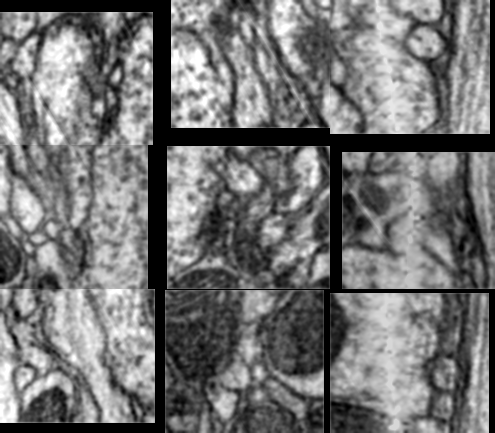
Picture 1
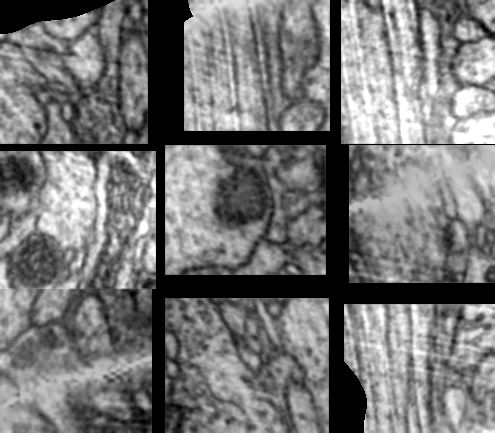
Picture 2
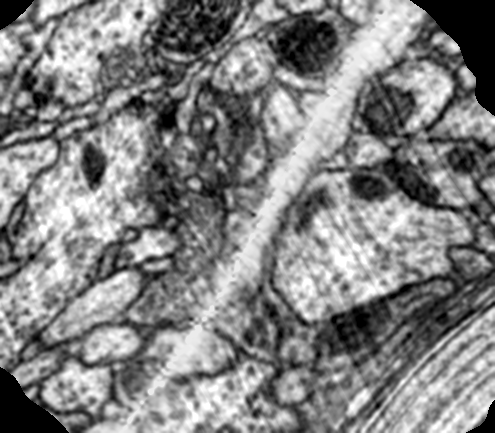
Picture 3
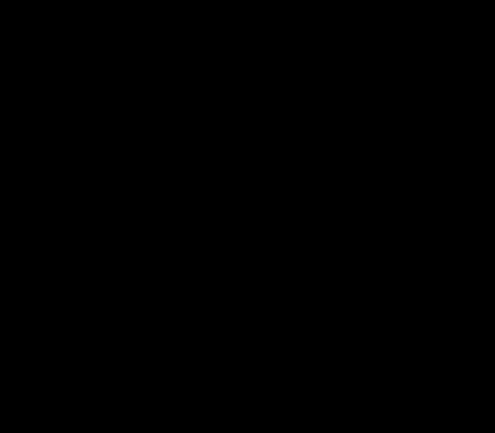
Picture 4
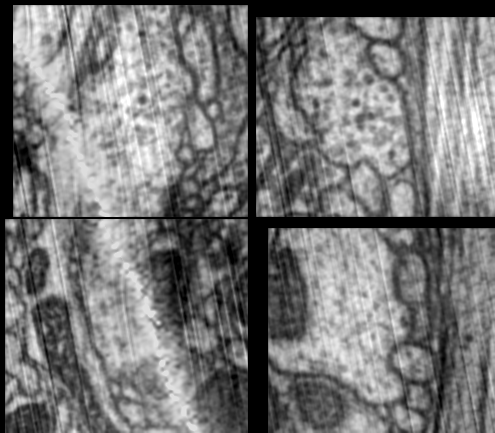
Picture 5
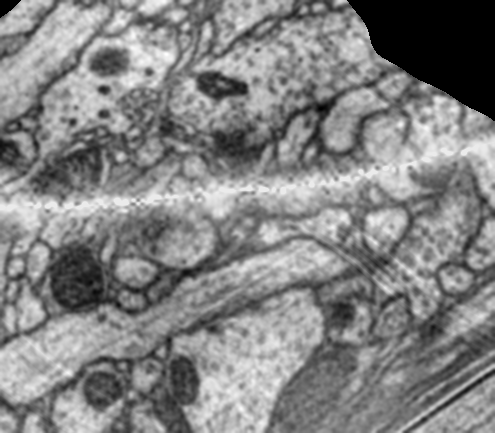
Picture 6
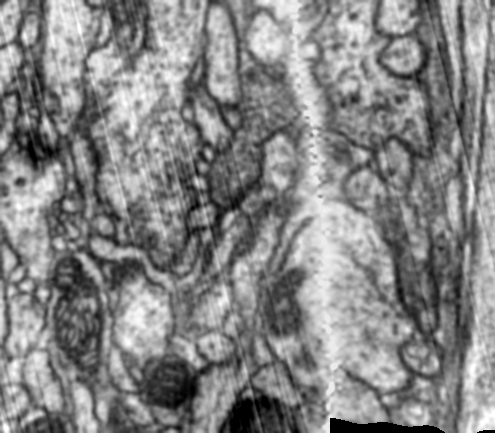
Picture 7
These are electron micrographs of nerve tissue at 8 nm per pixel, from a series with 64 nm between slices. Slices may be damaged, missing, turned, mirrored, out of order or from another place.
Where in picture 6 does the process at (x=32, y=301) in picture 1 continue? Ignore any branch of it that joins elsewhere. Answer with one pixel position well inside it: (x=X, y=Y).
(x=9, y=156)

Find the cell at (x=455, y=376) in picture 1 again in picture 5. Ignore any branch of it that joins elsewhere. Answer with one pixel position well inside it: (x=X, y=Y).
(x=414, y=363)

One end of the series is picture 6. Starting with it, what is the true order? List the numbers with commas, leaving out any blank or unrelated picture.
6, 3, 7, 2, 5, 1

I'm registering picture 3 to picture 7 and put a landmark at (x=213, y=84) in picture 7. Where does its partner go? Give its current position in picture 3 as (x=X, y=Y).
(x=129, y=274)

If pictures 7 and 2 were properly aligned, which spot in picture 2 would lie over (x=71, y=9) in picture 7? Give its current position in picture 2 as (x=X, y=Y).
(x=304, y=315)

